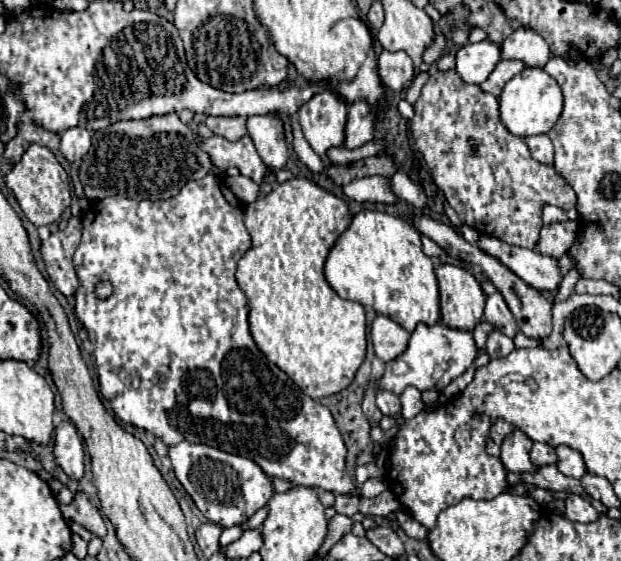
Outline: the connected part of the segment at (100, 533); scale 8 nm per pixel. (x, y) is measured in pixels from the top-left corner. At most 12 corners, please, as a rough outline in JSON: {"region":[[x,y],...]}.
{"region":[[77,491],[69,505],[59,505],[67,521],[105,537],[105,523],[85,493]]}

